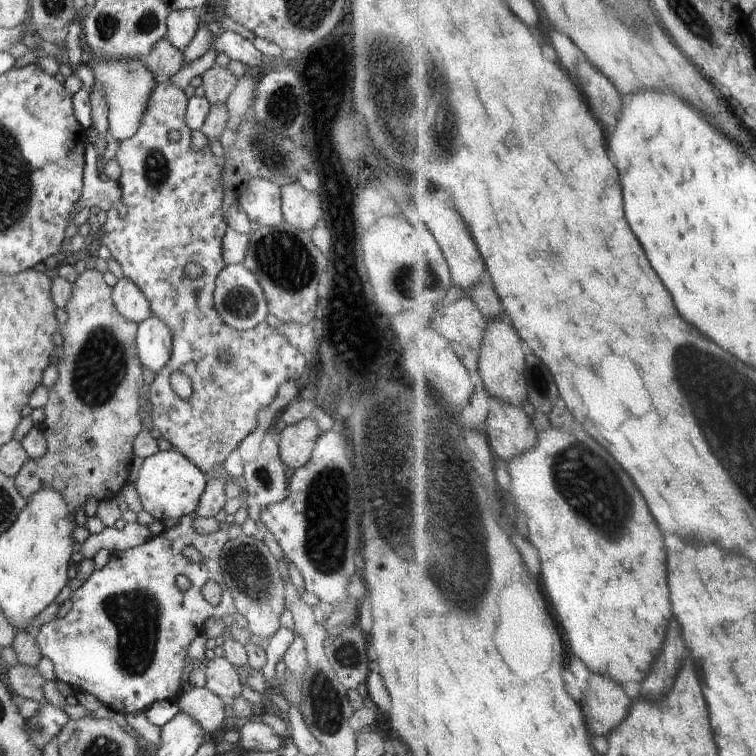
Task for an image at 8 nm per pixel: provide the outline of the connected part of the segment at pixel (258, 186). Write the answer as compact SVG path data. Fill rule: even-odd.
M254 177L241 192L239 203L248 218L261 226L283 221L281 188L265 178Z

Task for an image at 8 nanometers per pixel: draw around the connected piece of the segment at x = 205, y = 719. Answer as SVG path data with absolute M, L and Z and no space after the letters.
M205 686L192 687L179 697L178 704L180 710L192 716L209 737L224 724L226 702Z

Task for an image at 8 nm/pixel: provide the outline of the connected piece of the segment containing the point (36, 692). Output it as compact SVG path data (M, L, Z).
M20 664L9 667L7 679L7 686L12 693L19 694L26 699L32 698L34 702L39 702L41 705L49 703L44 697L43 691L46 680L36 667Z

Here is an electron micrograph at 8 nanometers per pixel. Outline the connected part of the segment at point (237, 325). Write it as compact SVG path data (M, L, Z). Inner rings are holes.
M242 263L226 265L218 274L213 292L213 305L224 324L237 331L256 328L260 323L266 322L266 316L269 314L260 284L258 284L254 273Z

